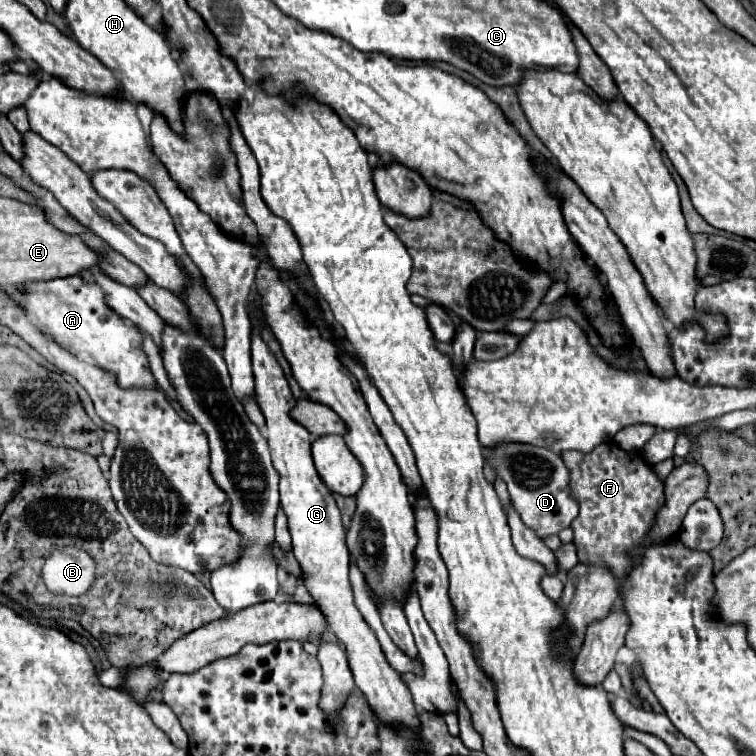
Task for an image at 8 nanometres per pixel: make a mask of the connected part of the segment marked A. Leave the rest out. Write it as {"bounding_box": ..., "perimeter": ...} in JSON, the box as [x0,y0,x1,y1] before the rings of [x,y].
{"bounding_box":[21,275,157,389],"perimeter":[[[77,275],[37,281],[23,293],[21,307],[73,355],[91,357],[99,367],[117,373],[117,383],[121,383],[123,389],[157,389],[145,353],[133,347],[133,341],[141,341],[141,329],[137,325],[125,325],[121,317],[109,313],[109,309],[105,309],[105,297],[101,297],[101,289],[97,289],[97,285],[83,285]]]}

